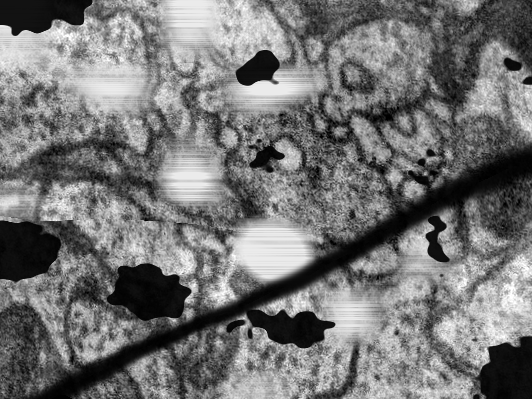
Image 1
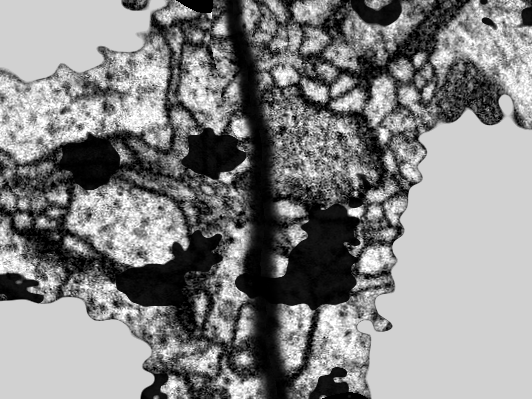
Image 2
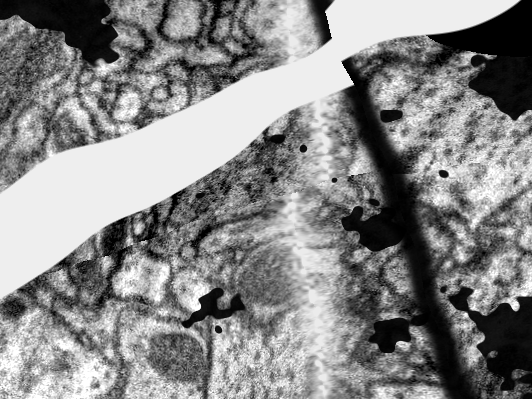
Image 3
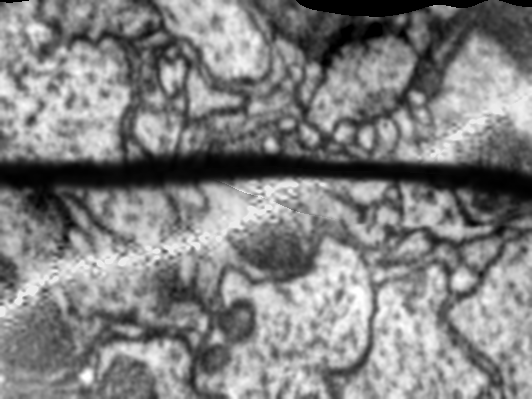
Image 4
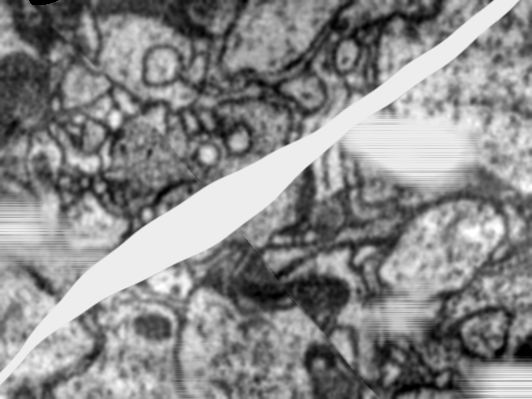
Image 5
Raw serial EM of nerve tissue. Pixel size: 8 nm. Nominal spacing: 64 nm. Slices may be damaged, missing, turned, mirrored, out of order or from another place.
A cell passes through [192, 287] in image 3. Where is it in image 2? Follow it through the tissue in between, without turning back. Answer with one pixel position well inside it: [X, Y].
[377, 259]

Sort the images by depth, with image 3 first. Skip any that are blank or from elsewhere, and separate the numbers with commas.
3, 5, 1, 4, 2

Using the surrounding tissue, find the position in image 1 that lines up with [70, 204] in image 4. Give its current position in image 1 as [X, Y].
[84, 247]

